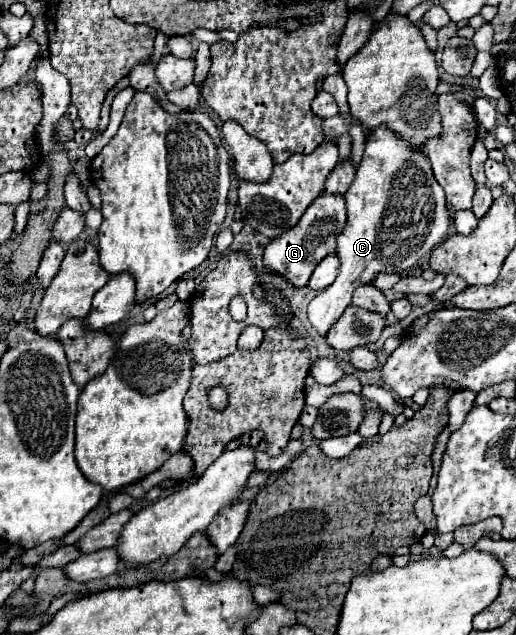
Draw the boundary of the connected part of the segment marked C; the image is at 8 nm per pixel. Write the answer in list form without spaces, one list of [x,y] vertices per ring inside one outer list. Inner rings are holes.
[[[376,129],[376,133],[366,133],[366,149],[362,155],[360,165],[356,167],[356,177],[352,185],[348,187],[348,193],[344,195],[346,205],[348,205],[348,221],[344,231],[338,235],[338,247],[336,253],[340,257],[340,273],[336,281],[320,291],[308,305],[308,319],[312,327],[318,331],[318,335],[326,337],[332,325],[340,319],[344,309],[350,305],[352,293],[358,285],[370,283],[378,273],[404,273],[412,265],[418,263],[426,253],[430,253],[448,233],[450,219],[448,219],[448,209],[444,203],[444,191],[436,183],[430,161],[426,153],[408,141],[400,137],[398,133],[392,133],[390,129]]]

